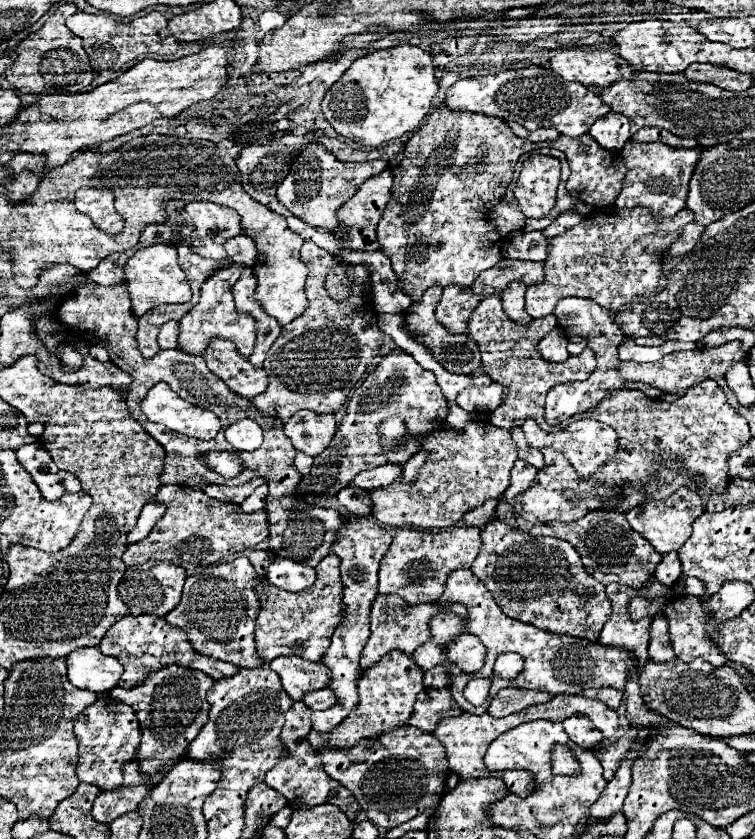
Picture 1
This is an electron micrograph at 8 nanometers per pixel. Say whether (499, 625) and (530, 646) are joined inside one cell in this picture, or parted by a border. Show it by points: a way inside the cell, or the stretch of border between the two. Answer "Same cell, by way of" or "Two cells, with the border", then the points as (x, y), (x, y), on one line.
Same cell, by way of (518, 644)

